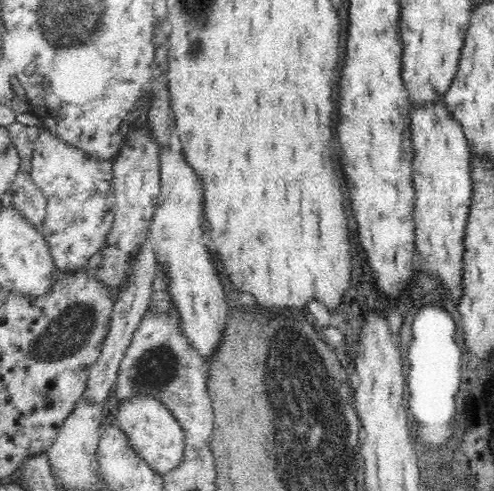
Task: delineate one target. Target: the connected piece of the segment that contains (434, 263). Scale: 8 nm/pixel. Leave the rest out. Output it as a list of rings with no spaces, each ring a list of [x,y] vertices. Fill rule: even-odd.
[[[445,101],[412,105],[411,145],[414,149],[412,178],[415,188],[413,219],[420,270],[439,278],[448,287],[454,304],[462,298],[464,235],[469,217],[473,182],[469,166],[470,147],[462,125],[452,116]]]

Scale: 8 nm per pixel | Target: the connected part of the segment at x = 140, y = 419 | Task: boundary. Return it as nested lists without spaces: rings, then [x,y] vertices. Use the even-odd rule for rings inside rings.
[[[134,396],[120,401],[117,414],[120,429],[126,434],[132,448],[156,474],[173,471],[185,455],[185,435],[174,415],[157,398]]]

